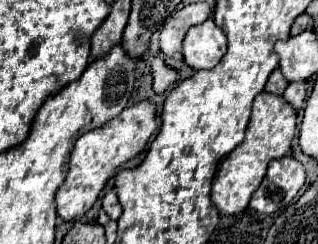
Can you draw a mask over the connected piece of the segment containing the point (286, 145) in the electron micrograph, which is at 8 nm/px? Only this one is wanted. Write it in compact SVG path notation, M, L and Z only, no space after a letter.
M260 93L254 99L246 137L232 153L228 153L222 159L220 169L212 183L210 199L222 215L236 215L248 207L254 189L262 183L266 175L268 163L272 159L280 159L290 153L294 131L296 131L296 111L284 101L284 97L272 93Z

